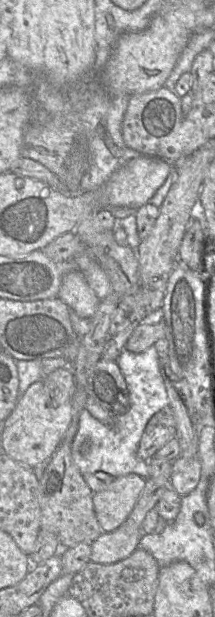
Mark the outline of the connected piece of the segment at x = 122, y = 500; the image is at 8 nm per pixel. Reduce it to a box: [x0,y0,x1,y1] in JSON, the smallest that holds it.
[93,474,146,532]

